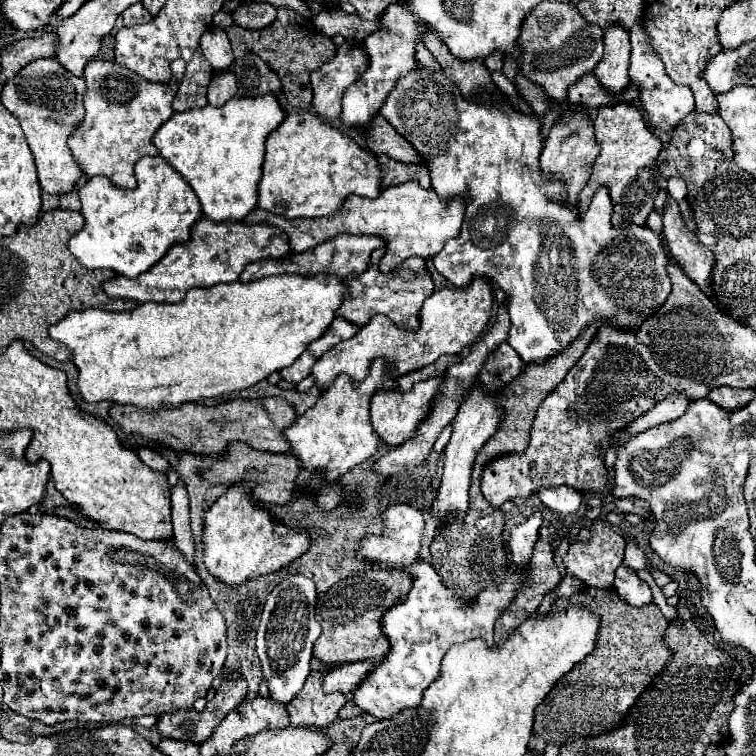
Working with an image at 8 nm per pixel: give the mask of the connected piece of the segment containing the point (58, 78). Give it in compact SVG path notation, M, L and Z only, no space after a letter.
M37 59L29 63L25 69L21 69L21 73L17 73L17 77L7 81L1 89L1 103L21 123L21 129L35 157L39 185L49 195L69 193L83 177L83 171L75 163L67 139L75 133L77 125L81 125L85 117L85 89L87 87L83 77L69 75L69 71L61 69L61 65L57 65L57 61L53 59Z

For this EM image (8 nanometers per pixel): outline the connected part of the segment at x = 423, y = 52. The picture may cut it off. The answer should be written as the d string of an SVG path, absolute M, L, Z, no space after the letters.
M421 41L415 43L415 59L417 59L421 65L433 69L433 71L439 71L439 69L441 69L441 67L437 65L437 61L433 61L433 55L429 53L429 49L425 49L425 45L423 45Z

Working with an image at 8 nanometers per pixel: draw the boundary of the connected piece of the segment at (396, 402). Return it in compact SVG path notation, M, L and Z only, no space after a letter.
M435 377L435 379L427 379L427 381L421 381L421 383L413 385L411 391L405 391L405 393L399 391L399 389L377 393L371 399L371 423L373 423L375 433L381 437L381 441L395 447L395 445L401 445L401 443L409 441L411 437L415 437L417 435L417 427L431 413L433 399L439 393L441 383L443 383L443 379Z

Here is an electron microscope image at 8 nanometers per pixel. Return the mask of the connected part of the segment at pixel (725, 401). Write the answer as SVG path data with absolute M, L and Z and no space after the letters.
M717 387L707 395L707 399L723 407L725 411L737 411L747 403L751 403L753 397L755 397L755 389L733 389L733 387Z

